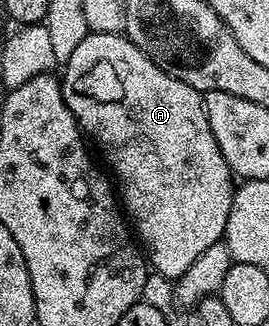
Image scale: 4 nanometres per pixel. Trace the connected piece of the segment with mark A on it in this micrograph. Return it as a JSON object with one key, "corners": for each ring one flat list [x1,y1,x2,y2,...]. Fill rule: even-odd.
{"corners":[[90,32,82,40,82,44,78,44,78,48,74,48,74,52,70,52,70,60,63,63,62,70,64,70,64,74,62,73,64,103,75,116,81,131,91,141,93,138,100,145,100,150,104,153,105,160,108,161,107,169,110,174,110,169,112,169,111,177,118,187,118,194,122,199,123,209,130,219,131,229,134,231,139,245,146,251,146,258,151,269,157,275,171,280,180,278,182,272,186,272,186,268,190,268,190,264,194,264,194,260,198,260,198,256,202,256,202,252,206,252,206,248,210,248,210,244,224,238,224,229,230,216,230,204,234,193,234,175,218,148,218,140,214,140,214,132,210,132,210,120,204,111,204,99,201,91,190,88,190,84,170,76,165,70,158,69,123,33,94,34]]}

